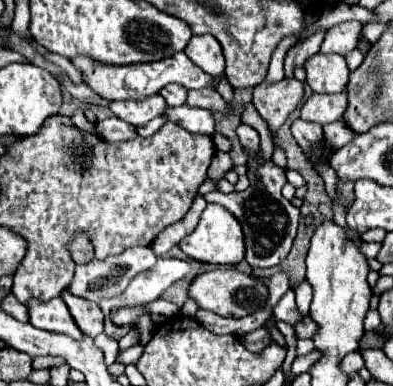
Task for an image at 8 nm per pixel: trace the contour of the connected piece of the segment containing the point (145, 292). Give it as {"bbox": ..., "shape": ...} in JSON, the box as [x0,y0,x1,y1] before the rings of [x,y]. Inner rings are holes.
{"bbox":[114,258,202,308],"shape":[[[158,258],[156,268],[150,268],[148,272],[140,272],[134,276],[128,284],[128,288],[114,298],[116,308],[136,308],[154,302],[162,296],[162,292],[172,286],[176,280],[190,274],[192,264],[202,268],[202,264],[192,260],[174,260],[174,258]]]}

